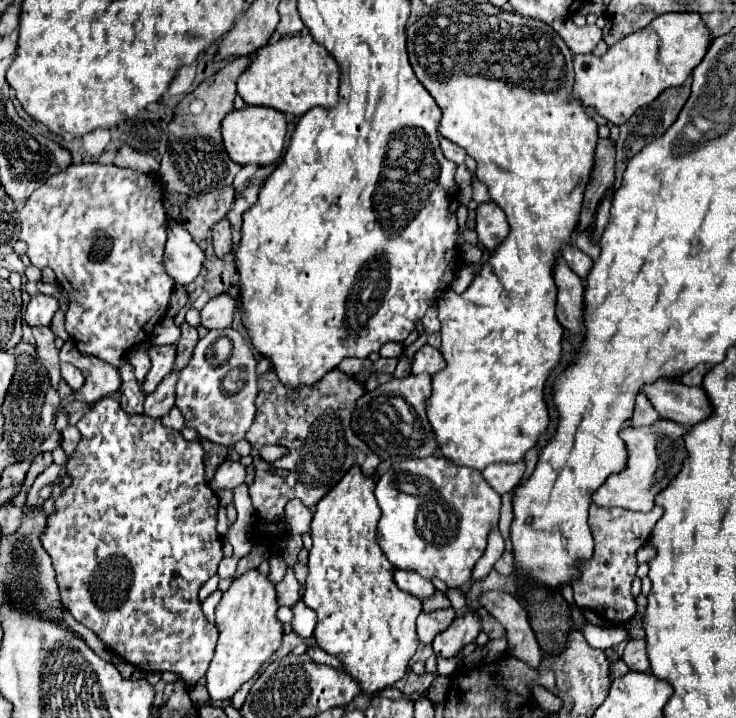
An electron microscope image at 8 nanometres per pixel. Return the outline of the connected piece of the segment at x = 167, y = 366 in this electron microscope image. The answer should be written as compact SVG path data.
M152 345L150 347L150 357L152 357L152 367L146 373L146 379L142 383L144 393L152 393L156 385L172 371L174 367L174 357L176 357L176 345Z

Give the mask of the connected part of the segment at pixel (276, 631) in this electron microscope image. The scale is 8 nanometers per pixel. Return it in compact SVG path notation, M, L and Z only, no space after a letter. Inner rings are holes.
M256 569L246 571L242 577L234 579L228 591L224 591L218 607L216 607L216 627L218 627L218 643L214 659L206 671L206 689L210 699L226 701L250 681L264 661L272 657L272 653L280 647L282 641L282 623L276 619L278 603L274 585L266 575L260 575Z

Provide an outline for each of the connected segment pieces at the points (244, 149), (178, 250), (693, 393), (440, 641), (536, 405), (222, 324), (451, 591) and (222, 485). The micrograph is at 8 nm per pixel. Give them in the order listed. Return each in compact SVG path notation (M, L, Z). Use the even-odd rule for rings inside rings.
M244 107L240 111L230 111L222 121L222 141L228 151L228 157L238 165L272 165L280 159L284 149L286 135L286 119L280 111L268 107Z
M172 221L168 225L168 243L164 255L164 267L168 275L178 285L188 285L198 277L204 259L204 251L194 243L188 231L184 231L184 227Z
M660 379L654 385L646 385L644 393L664 419L684 427L694 427L704 421L712 409L702 387L688 387L680 381Z
M476 613L462 615L460 619L454 619L448 629L436 635L436 639L432 641L434 655L452 659L458 651L462 651L462 647L476 641L478 633L480 633L480 617Z
M458 3L450 7L438 7L426 15L422 15L416 23L406 27L406 45L408 45L408 57L410 65L414 67L414 73L418 81L428 89L428 93L434 97L436 105L442 111L442 119L438 123L438 133L452 143L460 145L474 161L476 161L476 177L488 187L490 199L506 213L510 223L510 235L504 239L504 243L492 251L488 263L478 271L472 285L462 293L444 293L438 299L438 319L442 323L442 355L446 359L446 367L432 375L432 395L428 397L426 411L428 421L432 423L438 451L444 459L450 459L454 465L464 465L470 469L484 471L490 463L516 463L524 457L528 449L532 449L540 437L540 433L548 427L548 411L544 403L544 383L548 379L548 373L556 367L562 353L562 325L558 323L554 315L556 305L556 285L552 279L552 265L556 257L560 255L560 247L570 241L578 215L582 209L582 197L588 183L588 175L592 171L592 159L594 149L598 143L598 125L594 119L590 119L584 113L584 107L578 101L568 101L572 85L574 85L574 69L572 69L572 51L568 51L568 45L562 41L562 37L544 21L522 17L516 13L508 13L500 7L494 7L490 3Z
M218 295L210 299L200 311L200 325L206 329L226 329L232 325L232 315L236 311L236 299L230 295Z
M448 587L446 595L450 600L451 606L455 610L459 610L466 605L465 594L462 593L458 588Z
M224 461L216 469L216 473L214 473L212 481L208 481L208 485L210 485L212 491L236 489L238 485L244 483L244 479L246 479L246 469L240 461Z

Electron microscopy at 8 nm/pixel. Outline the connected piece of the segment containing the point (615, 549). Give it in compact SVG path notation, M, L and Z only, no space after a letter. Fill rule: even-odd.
M590 505L588 525L594 535L594 557L580 565L580 579L572 583L574 601L582 609L592 609L614 627L622 627L636 615L636 601L630 593L632 579L636 577L636 551L648 543L656 521L662 517L662 507L648 513L634 513L628 509L610 509Z

